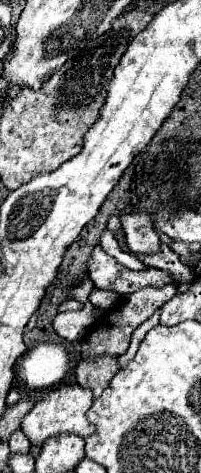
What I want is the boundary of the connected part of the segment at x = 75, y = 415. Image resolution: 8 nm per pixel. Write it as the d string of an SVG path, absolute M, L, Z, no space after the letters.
M60 385L46 393L44 399L40 399L30 413L22 419L22 433L30 439L32 445L42 447L46 439L58 437L62 433L72 433L78 437L88 437L94 433L92 425L86 421L86 411L92 407L92 391L80 387L80 385Z

